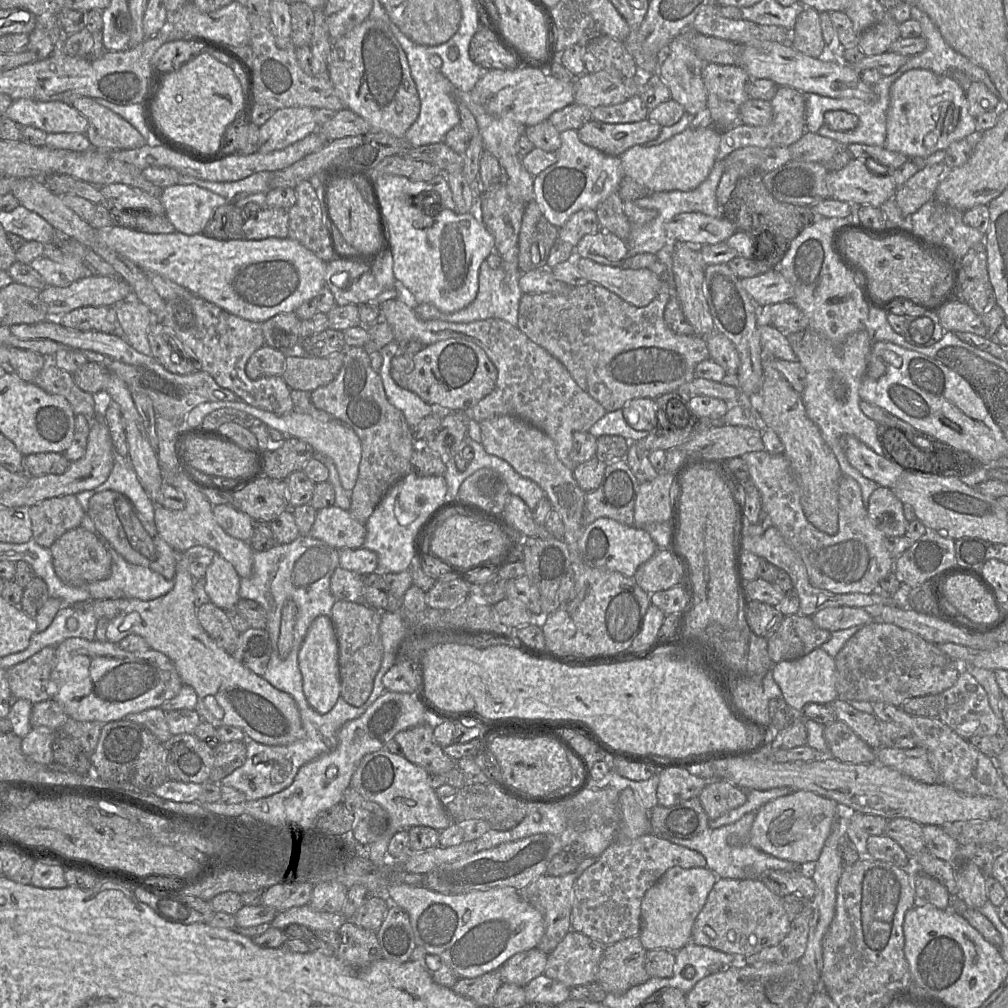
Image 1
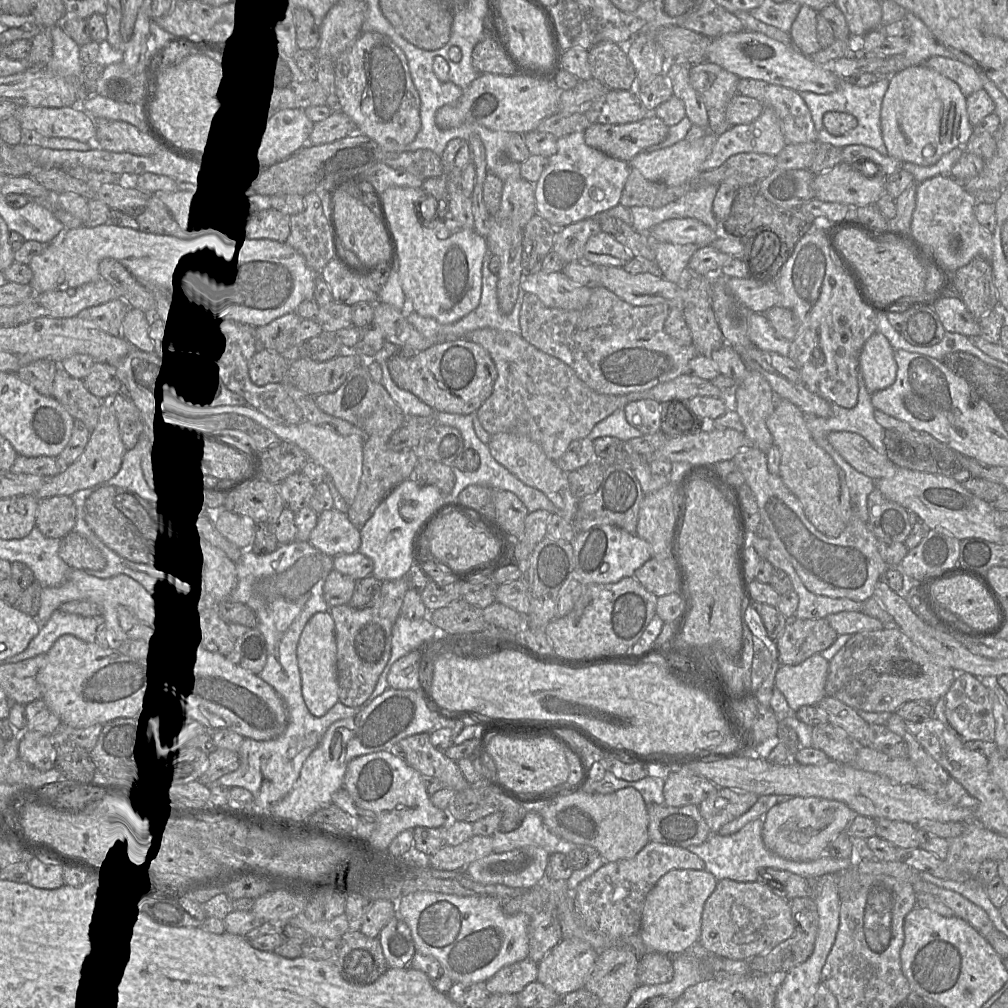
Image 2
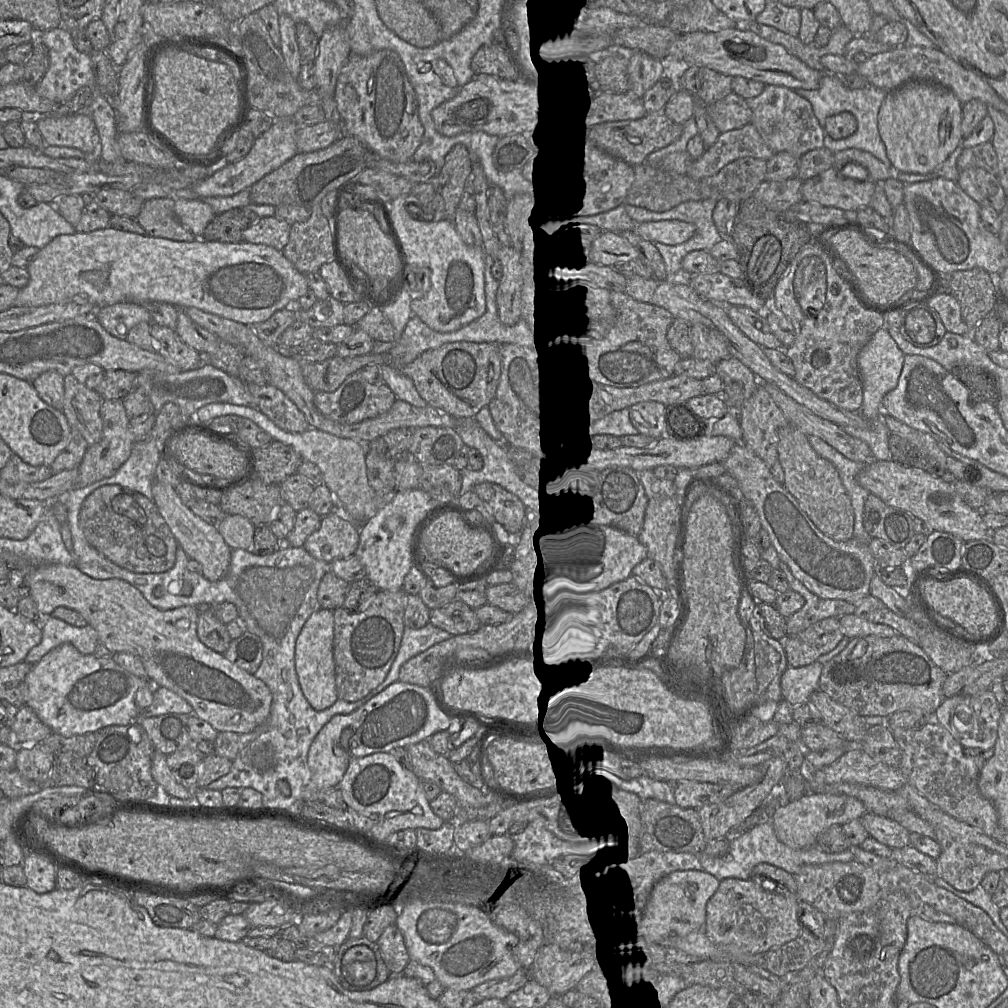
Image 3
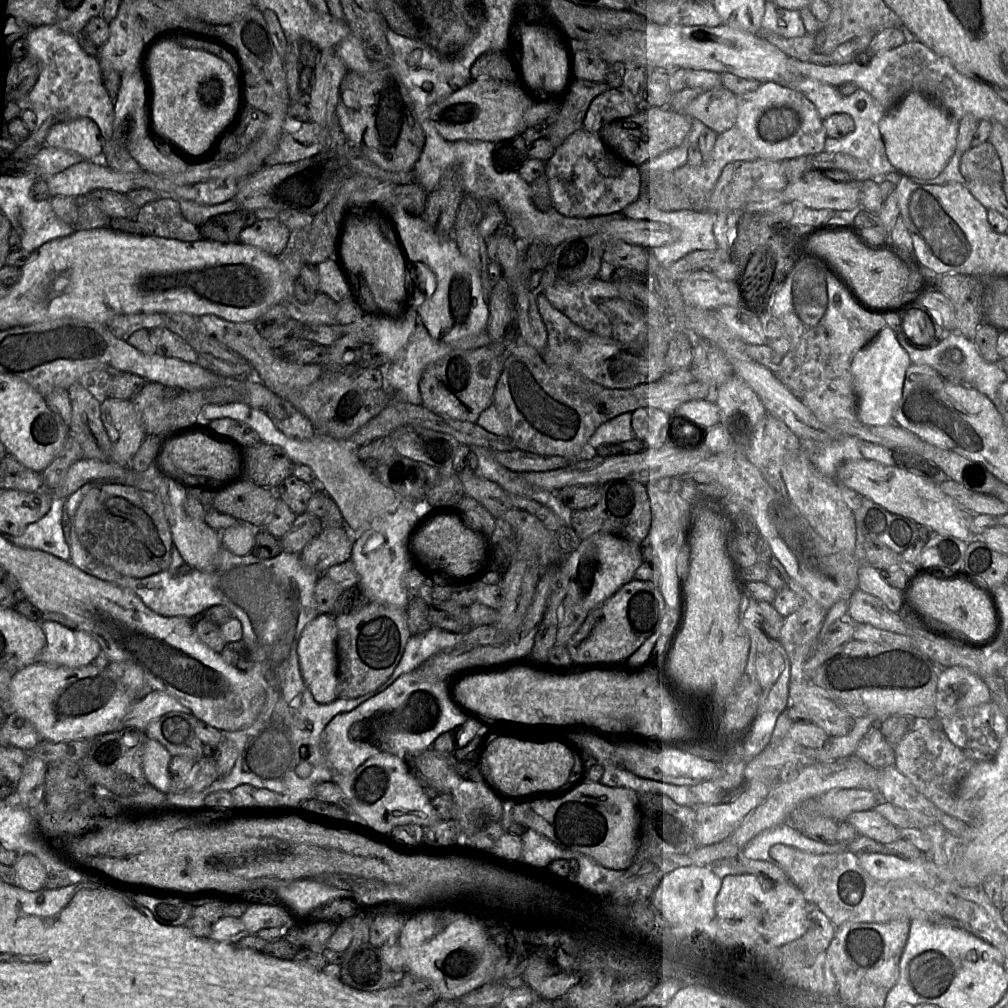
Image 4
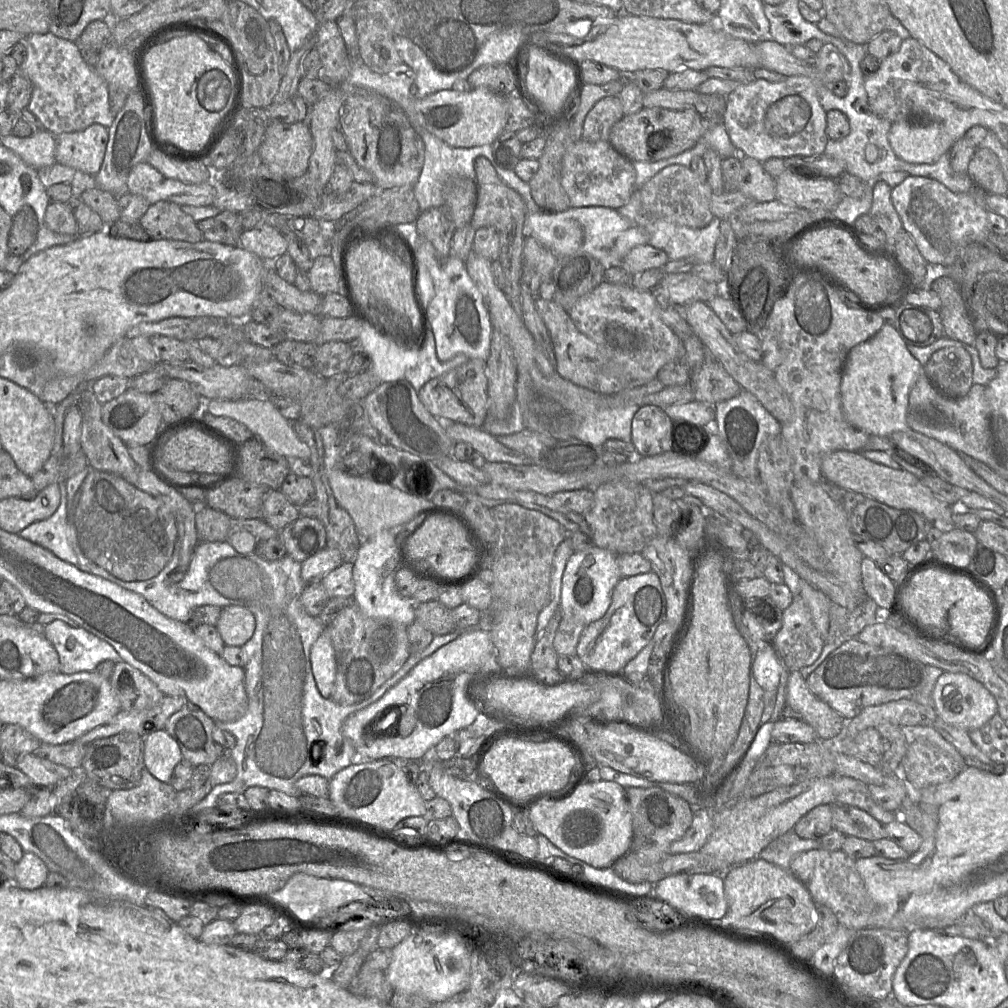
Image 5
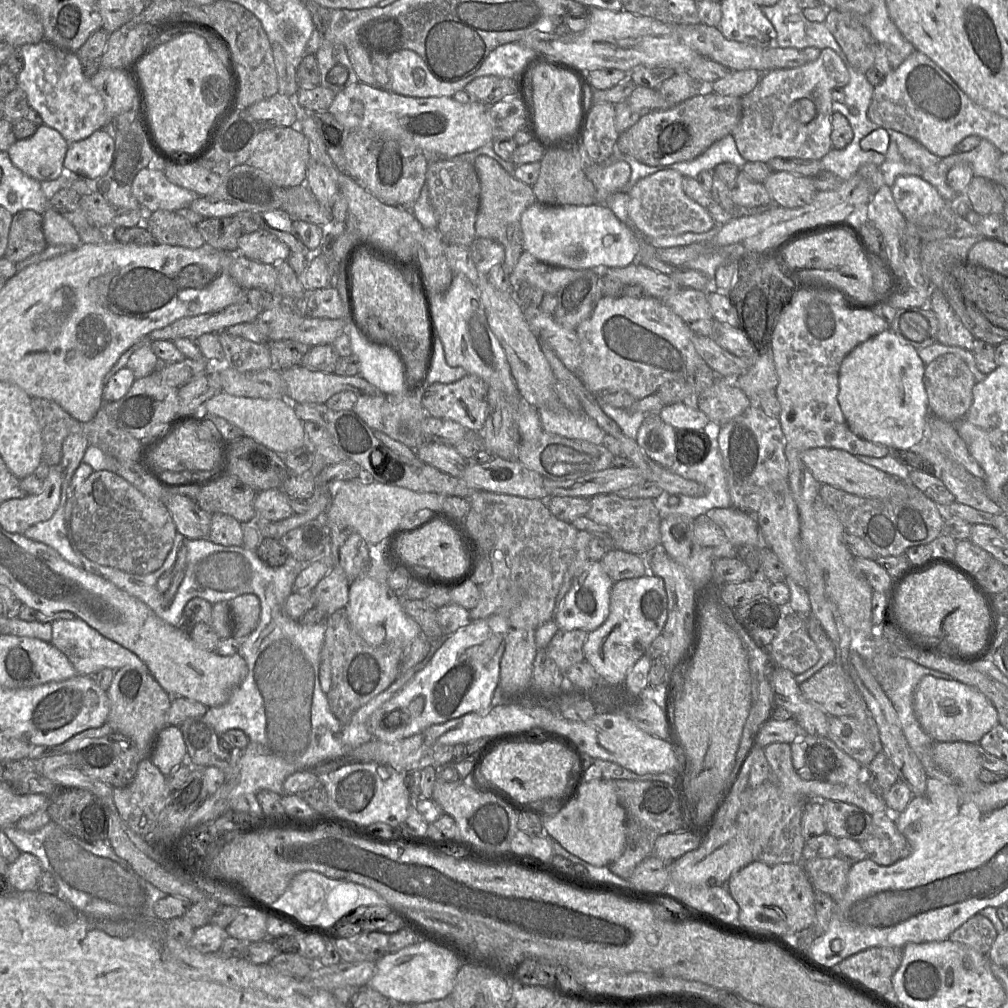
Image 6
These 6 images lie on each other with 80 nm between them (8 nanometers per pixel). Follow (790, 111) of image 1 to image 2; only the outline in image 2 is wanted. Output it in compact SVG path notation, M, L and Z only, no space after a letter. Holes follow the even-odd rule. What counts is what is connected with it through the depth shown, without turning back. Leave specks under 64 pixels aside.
M765 106L760 116L748 124L731 126L716 137L702 171L713 170L729 157L739 153L776 156L786 145L778 117L771 106Z

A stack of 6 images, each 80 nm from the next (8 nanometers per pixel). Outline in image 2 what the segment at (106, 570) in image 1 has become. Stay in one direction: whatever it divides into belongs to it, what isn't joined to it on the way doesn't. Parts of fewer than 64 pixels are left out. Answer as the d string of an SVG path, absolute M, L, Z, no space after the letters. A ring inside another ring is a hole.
M75 531L61 539L59 557L71 569L101 571L106 567L103 554Z

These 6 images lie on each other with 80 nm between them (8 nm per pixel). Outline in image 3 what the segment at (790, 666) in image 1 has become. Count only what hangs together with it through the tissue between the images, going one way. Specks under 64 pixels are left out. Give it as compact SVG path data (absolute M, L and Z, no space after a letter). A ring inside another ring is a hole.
M814 661L801 667L787 667L781 677L781 692L792 707L809 702L811 694L819 689L823 664Z

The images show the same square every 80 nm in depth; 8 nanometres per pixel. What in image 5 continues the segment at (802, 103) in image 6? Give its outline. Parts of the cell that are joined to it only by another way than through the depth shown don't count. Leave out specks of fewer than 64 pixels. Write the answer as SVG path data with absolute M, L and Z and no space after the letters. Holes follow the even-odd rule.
M824 44L820 52L817 54L816 60L813 64L816 75L813 78L806 76L788 76L780 82L769 82L764 79L756 79L748 84L739 85L733 92L727 96L726 110L723 116L723 124L726 129L732 144L740 153L740 157L751 157L760 162L772 159L781 158L786 159L795 156L816 156L823 154L827 145L828 137L826 135L826 111L821 106L817 91L821 86L830 86L838 82L846 82L848 73L850 72L850 66L845 56L838 50L838 48L832 44Z

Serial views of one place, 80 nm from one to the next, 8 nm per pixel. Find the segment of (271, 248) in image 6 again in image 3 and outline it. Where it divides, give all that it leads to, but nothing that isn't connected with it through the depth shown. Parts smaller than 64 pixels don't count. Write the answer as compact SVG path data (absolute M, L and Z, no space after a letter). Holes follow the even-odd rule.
M275 215L260 218L254 225L248 226L242 234L243 242L264 244L282 251L287 245L290 225Z

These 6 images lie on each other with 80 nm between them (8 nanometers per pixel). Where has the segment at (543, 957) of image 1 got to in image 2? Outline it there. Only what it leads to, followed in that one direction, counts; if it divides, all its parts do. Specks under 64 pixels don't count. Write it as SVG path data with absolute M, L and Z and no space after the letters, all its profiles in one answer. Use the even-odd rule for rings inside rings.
M527 957L524 960L502 967L485 983L490 994L518 994L526 985L536 981L537 975L538 963Z

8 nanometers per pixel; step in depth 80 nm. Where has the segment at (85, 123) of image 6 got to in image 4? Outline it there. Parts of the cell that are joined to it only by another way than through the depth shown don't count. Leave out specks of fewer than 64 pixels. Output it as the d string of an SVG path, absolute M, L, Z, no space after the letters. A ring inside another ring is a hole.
M56 25L30 29L27 38L30 57L40 64L40 75L26 106L40 117L65 115L68 119L87 117L99 127L104 140L104 154L101 161L111 170L122 173L137 173L142 170L131 157L126 147L112 138L114 102L102 81L98 58L84 53L75 35L66 33Z

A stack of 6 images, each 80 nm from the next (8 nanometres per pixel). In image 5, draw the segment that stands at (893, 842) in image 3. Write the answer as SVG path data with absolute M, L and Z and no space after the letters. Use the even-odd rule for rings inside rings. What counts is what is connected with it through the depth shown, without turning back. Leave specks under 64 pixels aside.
M828 804L832 809L832 828L846 836L868 841L887 838L884 825L864 810L843 804Z

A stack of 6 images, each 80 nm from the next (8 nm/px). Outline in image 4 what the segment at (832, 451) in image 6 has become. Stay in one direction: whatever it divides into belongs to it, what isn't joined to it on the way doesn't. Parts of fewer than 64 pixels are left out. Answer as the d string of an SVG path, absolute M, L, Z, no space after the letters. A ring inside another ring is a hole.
M864 458L846 461L837 469L837 480L888 511L908 517L918 525L929 526L937 533L951 535L967 543L976 537L970 531L971 512L943 493L937 483L899 466L887 466Z

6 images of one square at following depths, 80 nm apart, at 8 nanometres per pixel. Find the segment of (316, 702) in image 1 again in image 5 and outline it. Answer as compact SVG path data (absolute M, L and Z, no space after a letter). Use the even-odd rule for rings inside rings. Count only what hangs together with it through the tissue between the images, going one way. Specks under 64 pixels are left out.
M327 627L312 645L310 661L319 692L324 698L332 697L336 676L336 658Z

